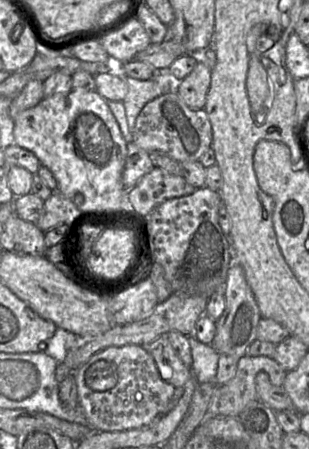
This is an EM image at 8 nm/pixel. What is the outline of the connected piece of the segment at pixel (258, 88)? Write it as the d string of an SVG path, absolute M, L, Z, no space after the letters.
M258 24L248 34L247 48L249 52L249 64L247 70L246 90L253 116L262 109L263 103L269 95L269 79L266 70L259 62L259 53L256 51L255 41L261 34L266 34L268 24Z

